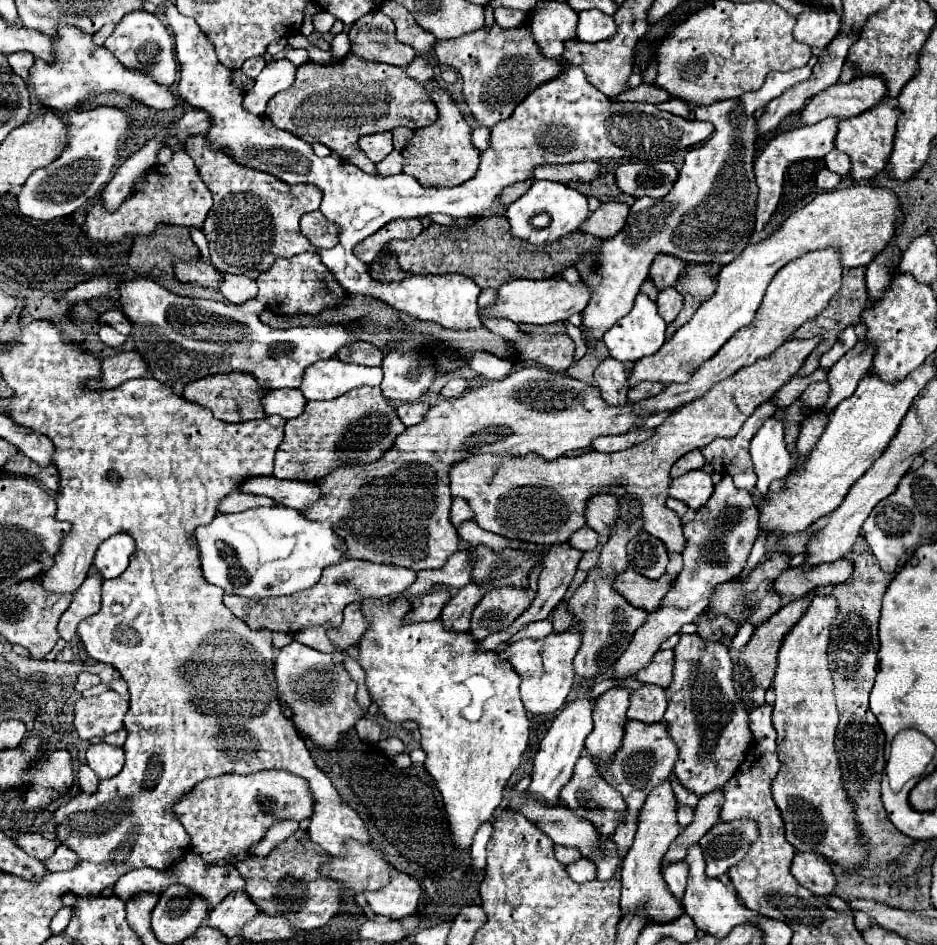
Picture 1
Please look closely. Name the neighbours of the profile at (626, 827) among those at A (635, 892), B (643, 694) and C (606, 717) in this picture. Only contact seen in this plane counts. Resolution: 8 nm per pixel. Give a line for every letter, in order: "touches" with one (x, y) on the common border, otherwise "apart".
A: touches (638, 815)
B: touches (643, 722)
C: touches (618, 747)

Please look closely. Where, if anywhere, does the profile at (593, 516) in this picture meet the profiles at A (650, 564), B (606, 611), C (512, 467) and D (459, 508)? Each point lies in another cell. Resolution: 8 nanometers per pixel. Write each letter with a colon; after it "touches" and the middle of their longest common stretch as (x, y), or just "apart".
A: apart
B: touches (616, 521)
C: touches (592, 497)
D: apart

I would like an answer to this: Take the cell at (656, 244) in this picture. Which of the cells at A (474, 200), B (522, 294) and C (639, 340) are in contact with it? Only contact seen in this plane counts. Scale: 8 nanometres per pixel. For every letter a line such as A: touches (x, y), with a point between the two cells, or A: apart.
A: touches (707, 121)
B: touches (591, 294)
C: touches (621, 316)

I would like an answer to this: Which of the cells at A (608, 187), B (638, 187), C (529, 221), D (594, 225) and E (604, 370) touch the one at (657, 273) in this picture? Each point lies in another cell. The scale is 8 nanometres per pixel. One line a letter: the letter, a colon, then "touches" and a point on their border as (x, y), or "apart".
A: apart
B: apart
C: apart
D: apart
E: apart

